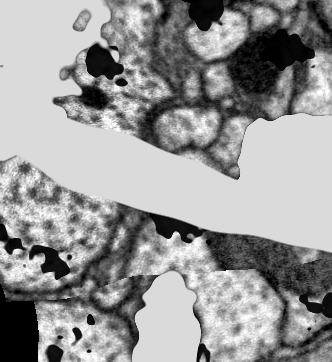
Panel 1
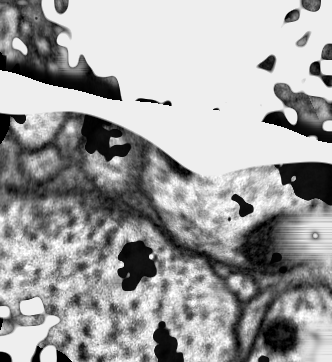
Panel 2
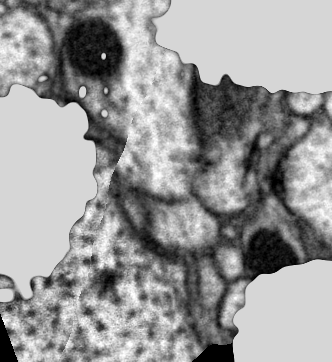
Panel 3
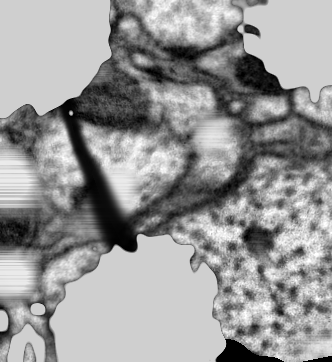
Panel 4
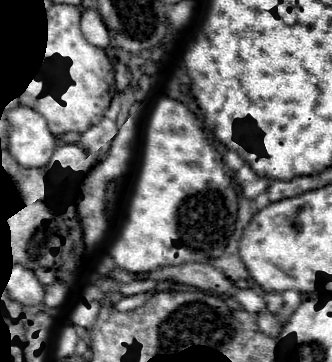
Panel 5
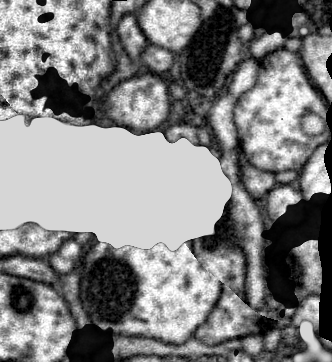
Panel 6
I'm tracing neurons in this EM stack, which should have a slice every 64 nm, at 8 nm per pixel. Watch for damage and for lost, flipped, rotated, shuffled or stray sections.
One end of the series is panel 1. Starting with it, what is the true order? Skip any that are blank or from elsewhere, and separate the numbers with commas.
1, 4, 3, 5, 6, 2

